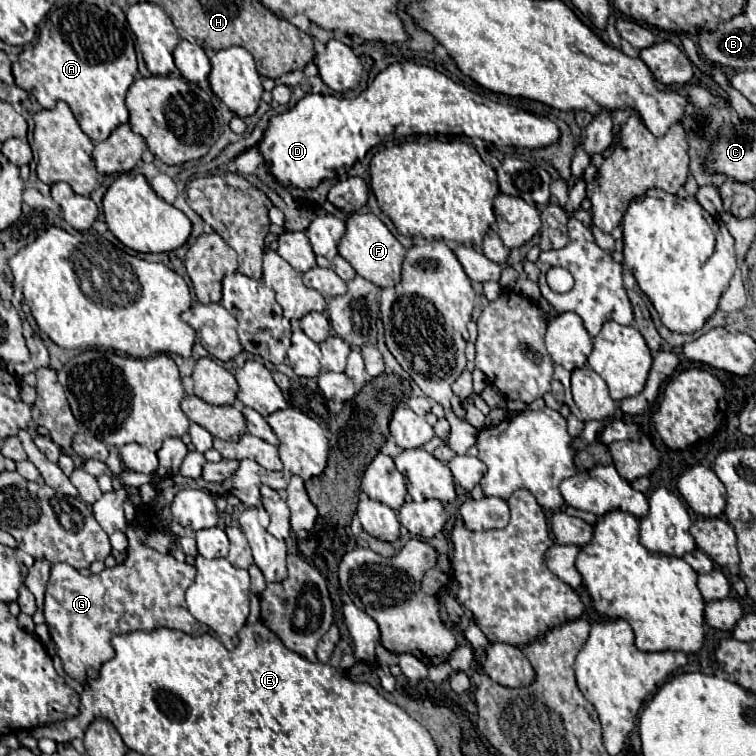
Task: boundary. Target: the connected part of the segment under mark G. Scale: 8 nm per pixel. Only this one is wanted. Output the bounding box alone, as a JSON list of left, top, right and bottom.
[44,525,210,685]

